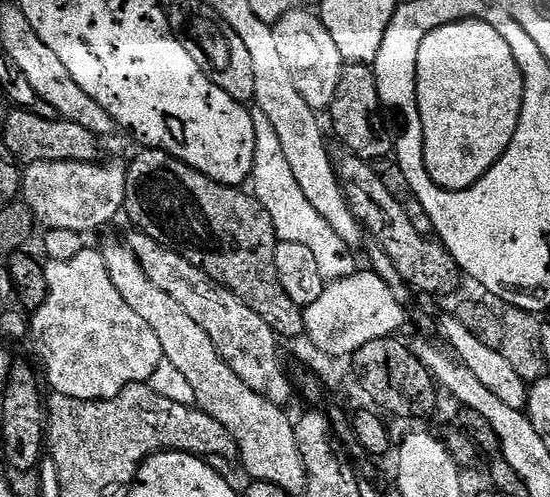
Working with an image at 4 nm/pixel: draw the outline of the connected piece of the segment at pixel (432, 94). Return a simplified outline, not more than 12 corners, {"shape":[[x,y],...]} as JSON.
{"shape":[[480,19],[421,41],[425,169],[464,191],[509,149],[513,49]]}

